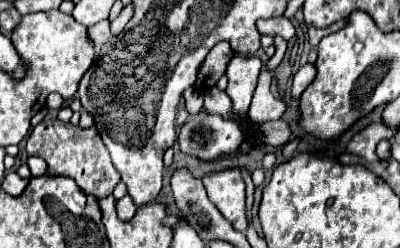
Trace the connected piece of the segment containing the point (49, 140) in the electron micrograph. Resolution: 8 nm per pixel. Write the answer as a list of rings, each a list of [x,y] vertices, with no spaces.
[[[45,118],[35,128],[31,128],[27,138],[27,154],[43,158],[49,166],[49,174],[63,174],[73,178],[85,194],[95,196],[97,200],[111,196],[119,182],[117,170],[113,168],[109,152],[95,126],[81,128],[73,126],[71,122],[61,122],[59,118]]]

